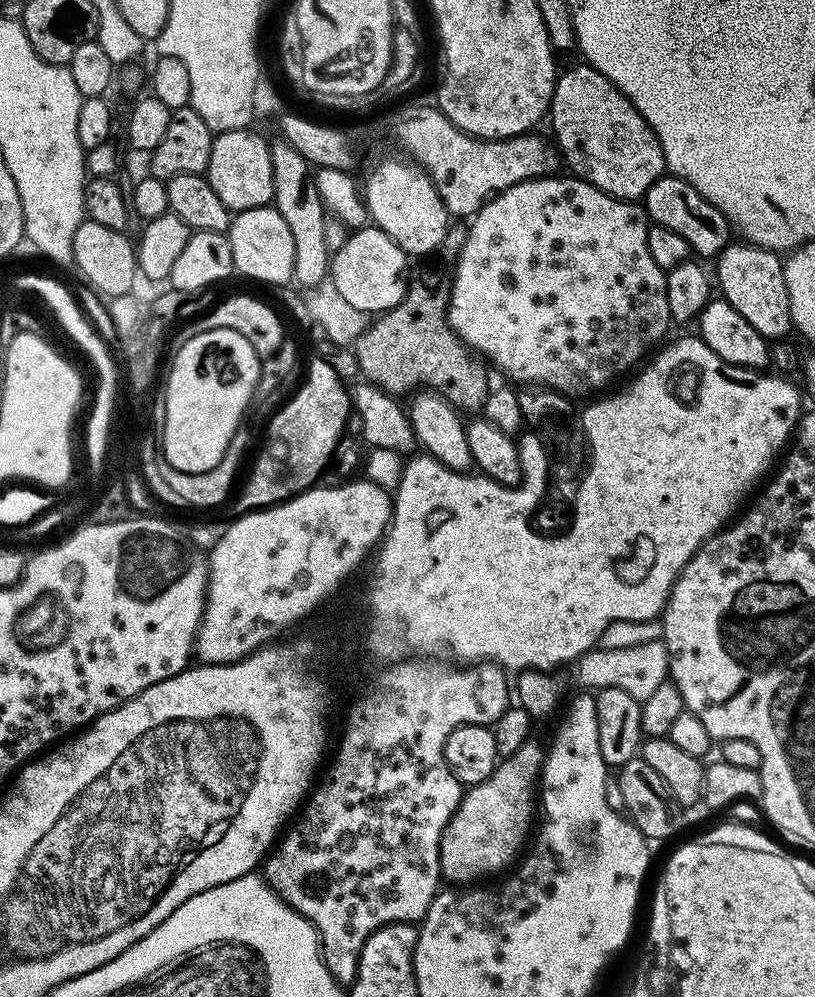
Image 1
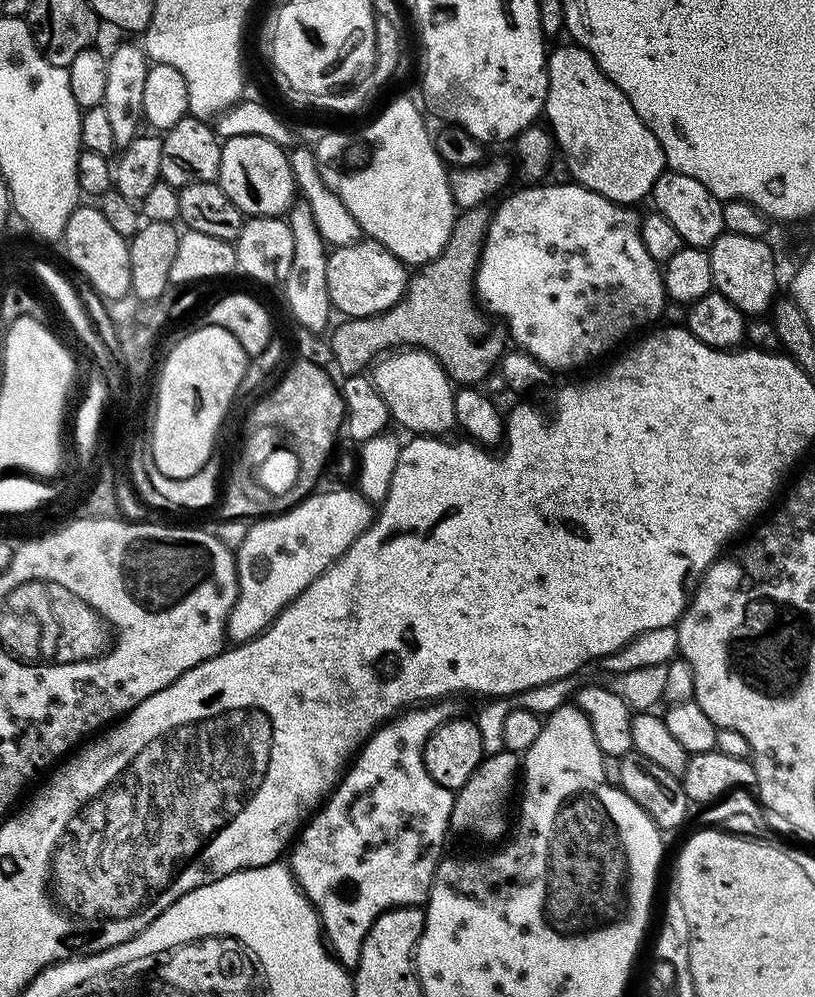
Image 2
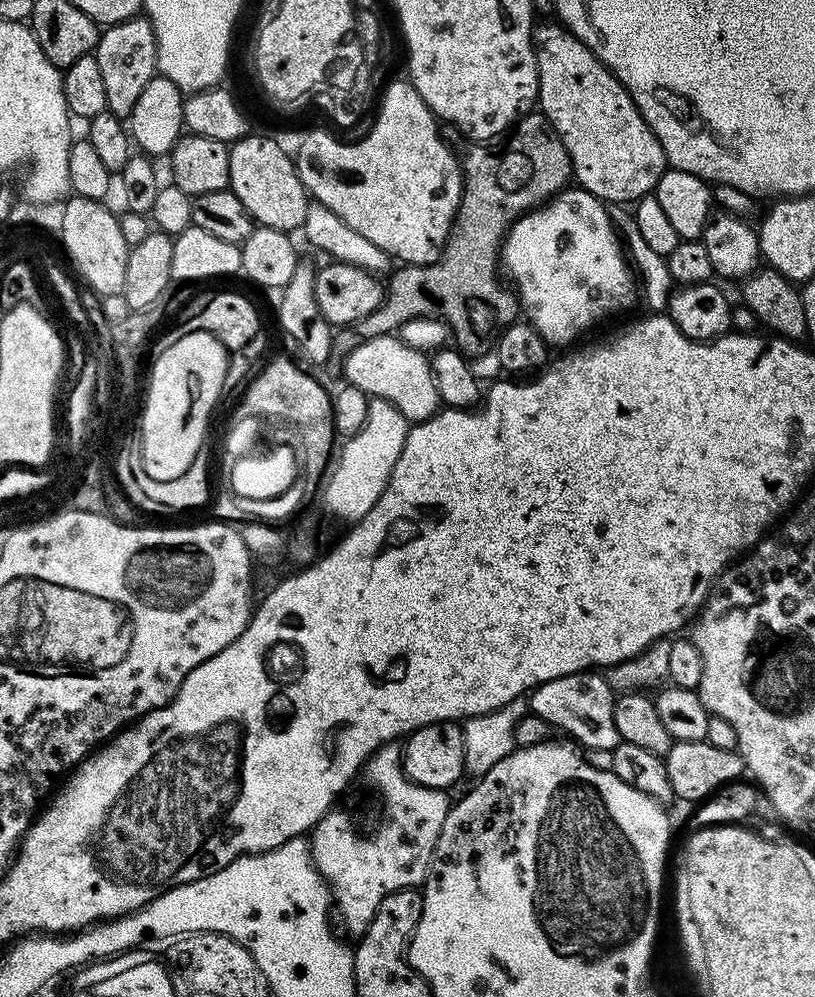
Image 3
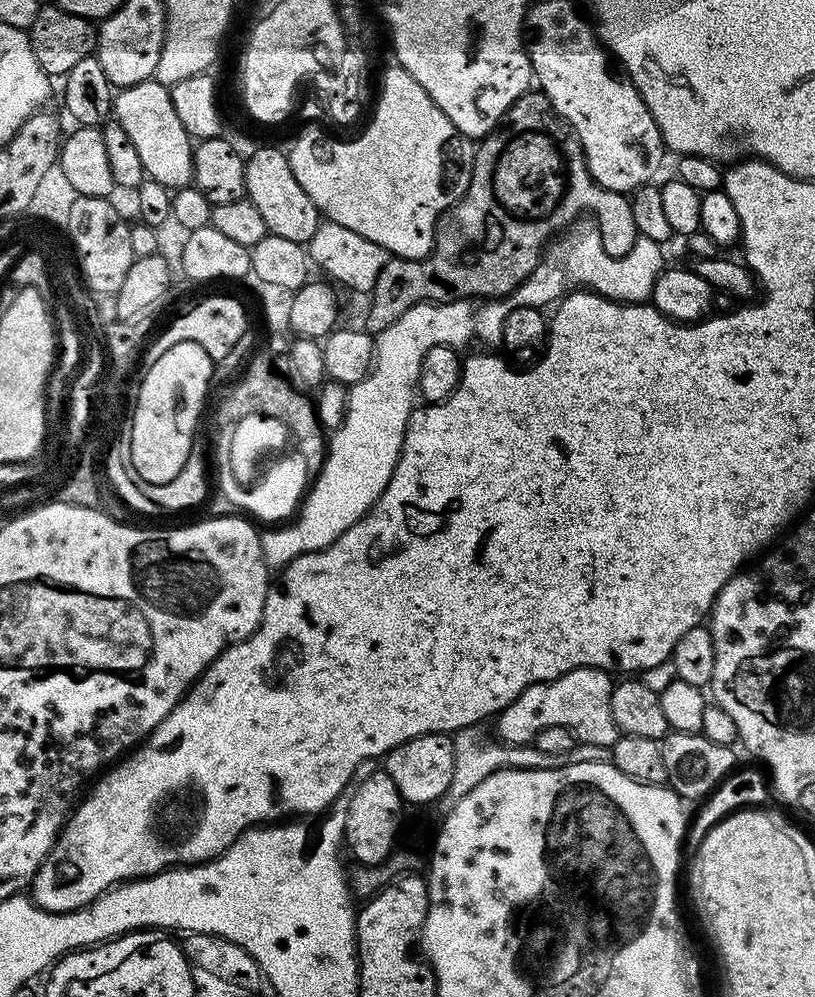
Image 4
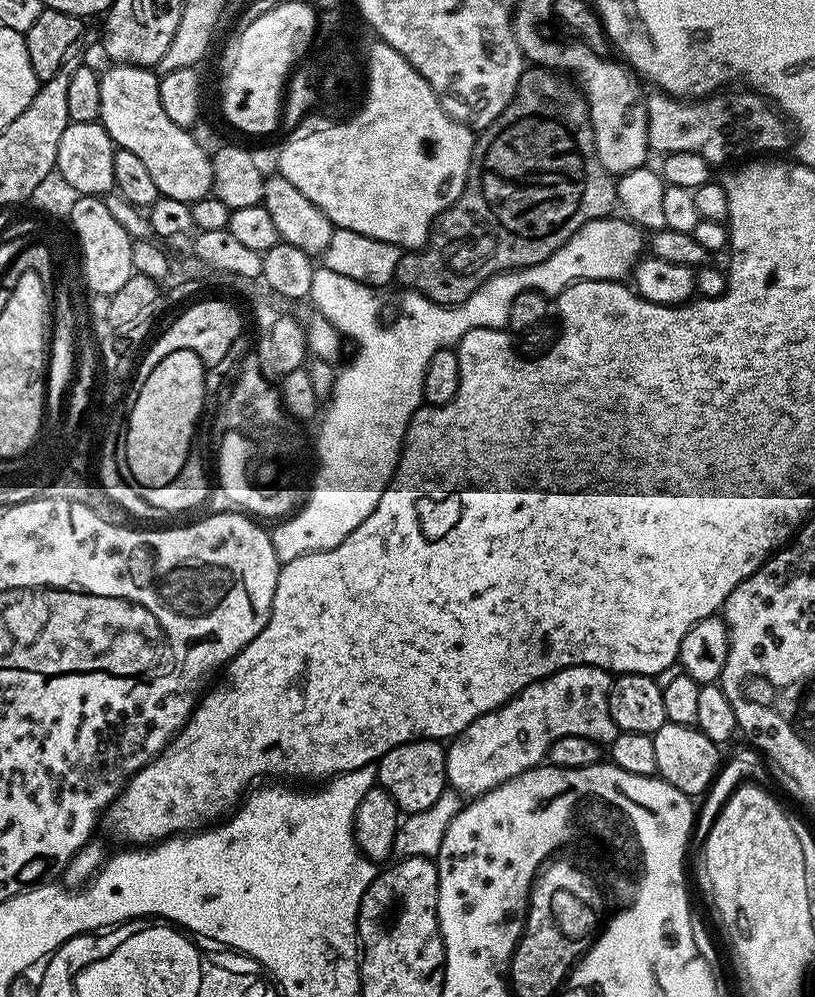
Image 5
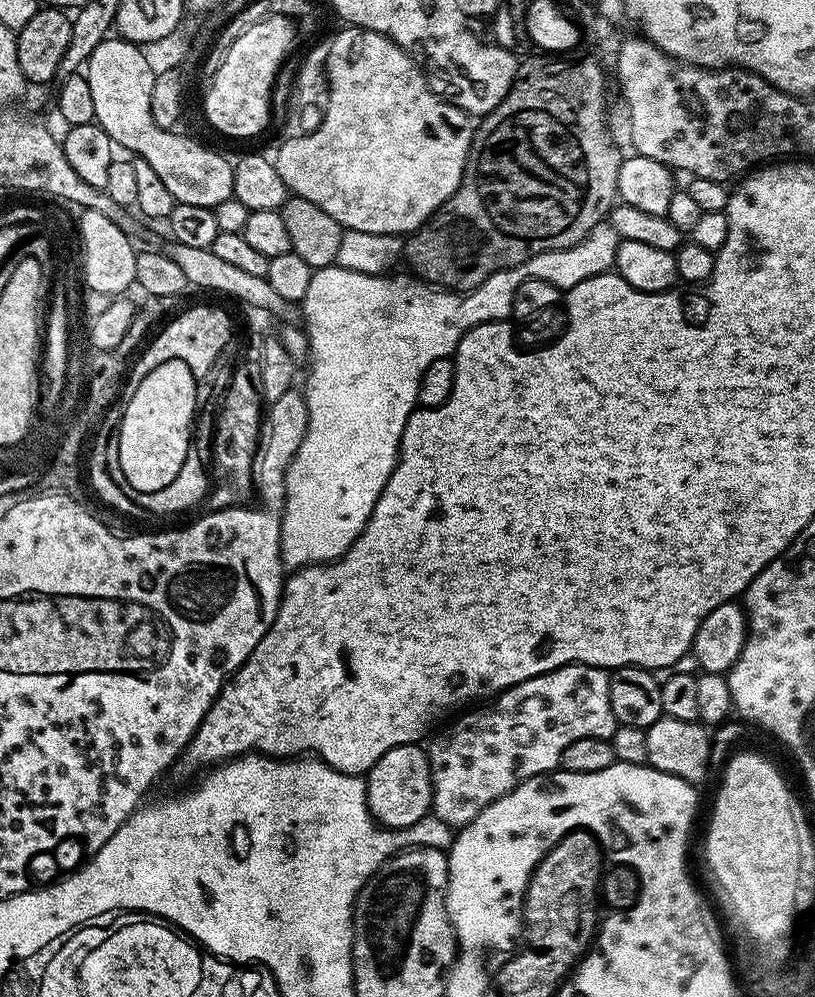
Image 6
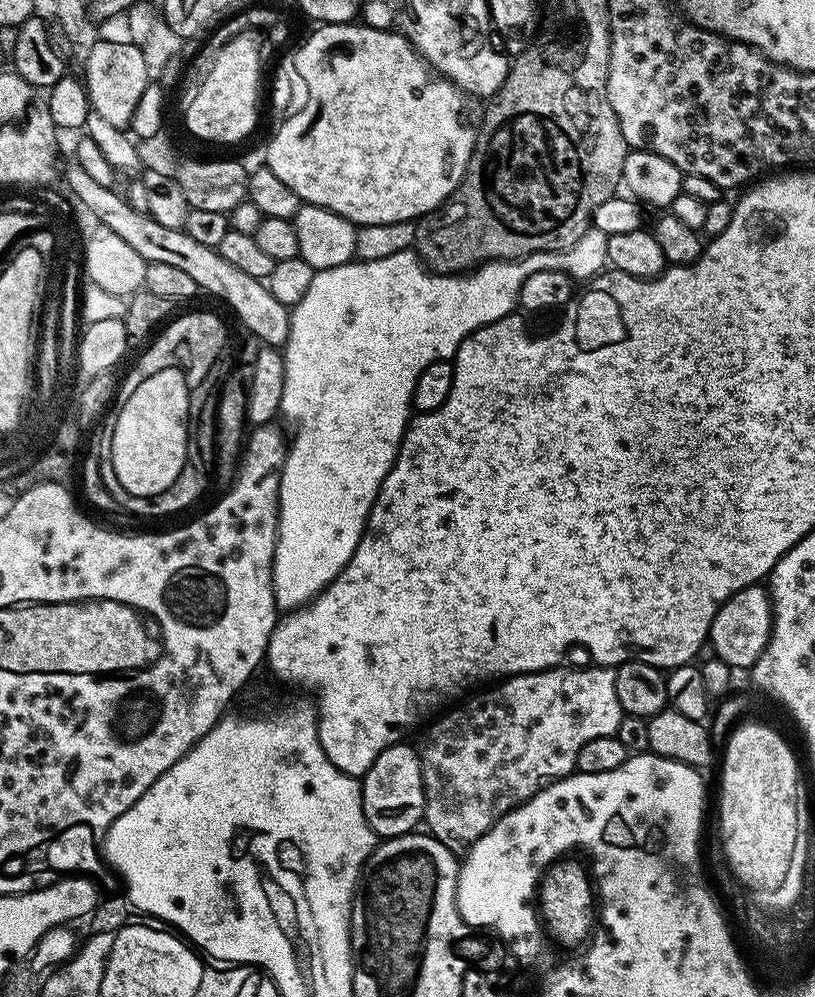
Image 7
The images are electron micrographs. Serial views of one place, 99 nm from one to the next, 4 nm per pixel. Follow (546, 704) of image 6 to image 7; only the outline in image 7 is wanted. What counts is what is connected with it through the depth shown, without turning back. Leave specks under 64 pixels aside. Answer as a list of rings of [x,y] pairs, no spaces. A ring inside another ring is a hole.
[[[564,667],[509,676],[492,686],[497,688],[492,688],[489,692],[480,692],[477,696],[469,695],[460,702],[465,704],[457,703],[452,706],[457,708],[449,707],[427,725],[428,733],[418,743],[424,783],[423,823],[428,824],[427,831],[436,839],[452,846],[472,845],[510,809],[525,804],[535,792],[539,792],[545,782],[573,775],[578,750],[582,750],[586,742],[591,742],[593,738],[615,736],[620,719],[626,714],[620,709],[618,693],[614,691],[616,668]]]

